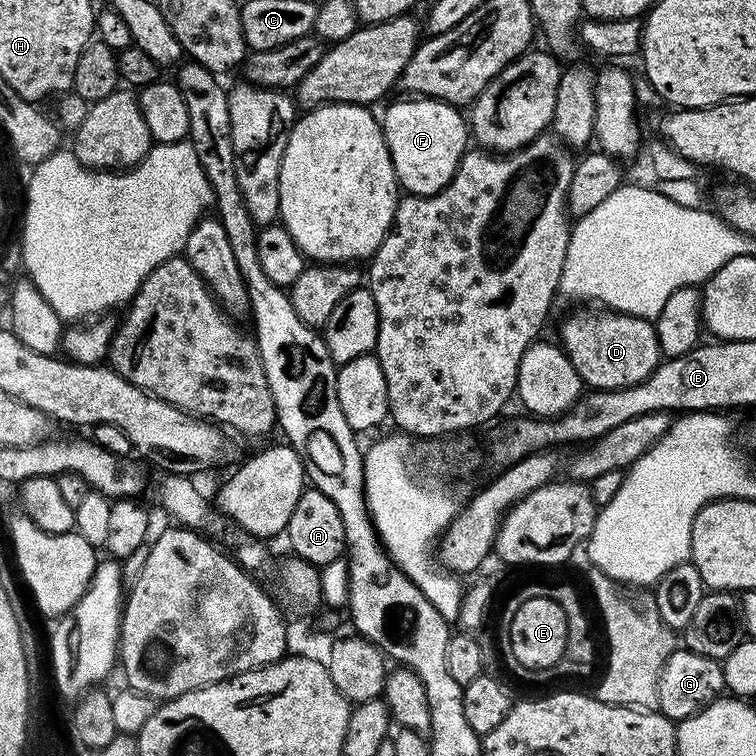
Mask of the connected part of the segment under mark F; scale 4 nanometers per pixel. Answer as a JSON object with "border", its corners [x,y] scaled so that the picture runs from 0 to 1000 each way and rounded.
{"border":[[[534,130],[524,132],[505,152],[508,187],[516,198],[516,209],[521,214],[524,237],[536,255],[546,259],[573,259],[583,254],[601,235],[608,224],[608,210],[622,196],[622,164],[607,142],[593,138],[589,132],[567,132],[565,130]]]}

